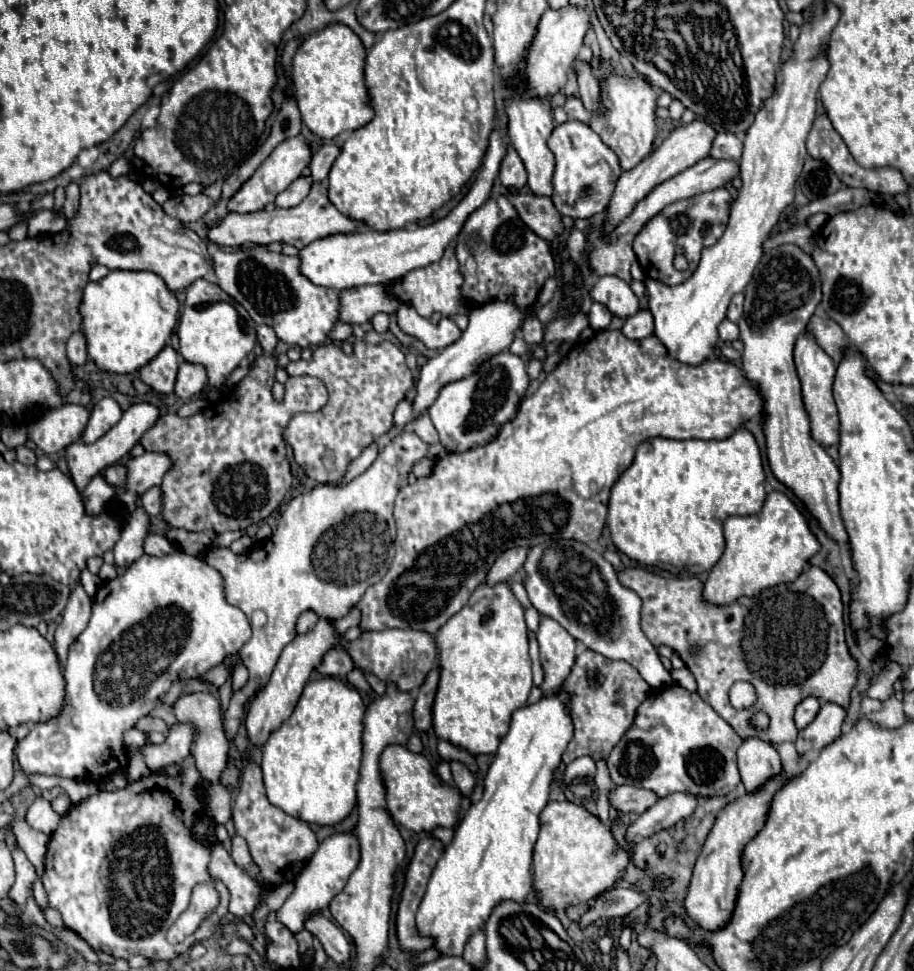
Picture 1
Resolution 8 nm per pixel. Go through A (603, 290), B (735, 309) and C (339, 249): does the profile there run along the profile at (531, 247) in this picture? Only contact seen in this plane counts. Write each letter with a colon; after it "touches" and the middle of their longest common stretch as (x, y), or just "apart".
A: apart
B: apart
C: touches (468, 217)

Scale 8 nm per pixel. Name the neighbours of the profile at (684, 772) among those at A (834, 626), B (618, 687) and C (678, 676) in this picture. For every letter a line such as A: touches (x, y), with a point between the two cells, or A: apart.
A: touches (720, 715)
B: touches (629, 726)
C: touches (684, 687)

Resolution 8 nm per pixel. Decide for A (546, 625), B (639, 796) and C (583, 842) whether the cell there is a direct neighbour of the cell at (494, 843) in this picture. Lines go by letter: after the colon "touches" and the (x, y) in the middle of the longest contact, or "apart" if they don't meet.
A: touches (553, 692)
B: apart
C: touches (535, 842)

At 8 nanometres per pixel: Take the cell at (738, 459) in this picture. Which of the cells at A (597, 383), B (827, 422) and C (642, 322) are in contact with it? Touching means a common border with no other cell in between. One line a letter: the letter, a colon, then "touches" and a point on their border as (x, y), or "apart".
A: touches (666, 438)
B: apart
C: apart

